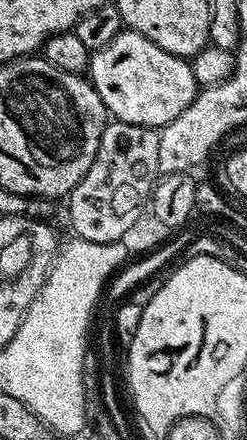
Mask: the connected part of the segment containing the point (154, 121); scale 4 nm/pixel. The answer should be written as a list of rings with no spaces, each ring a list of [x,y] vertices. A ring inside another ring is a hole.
[[[122,30],[106,48],[101,48],[90,55],[87,79],[99,94],[106,113],[114,121],[122,120],[135,126],[147,126],[158,130],[166,128],[171,121],[179,118],[179,114],[183,114],[183,110],[191,106],[191,102],[199,91],[193,65],[188,59],[175,54],[167,54],[167,50],[143,38],[143,34],[128,30]]]

